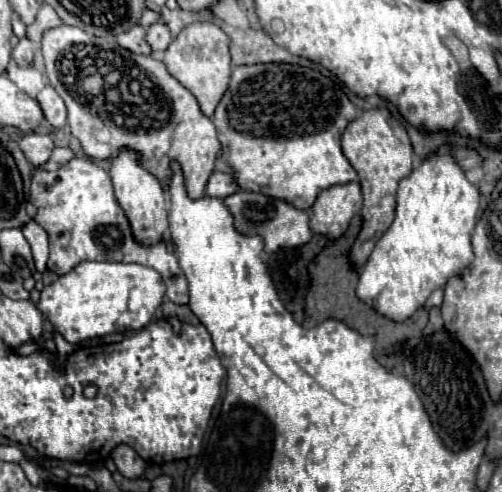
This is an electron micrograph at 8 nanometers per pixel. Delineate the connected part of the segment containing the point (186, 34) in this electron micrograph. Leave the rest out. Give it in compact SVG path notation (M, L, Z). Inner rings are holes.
M213 23L187 25L173 39L173 45L169 45L169 49L165 51L165 65L167 65L167 71L195 95L203 115L213 117L213 111L229 85L231 57L229 57L227 35Z

